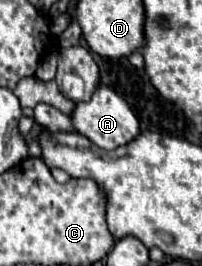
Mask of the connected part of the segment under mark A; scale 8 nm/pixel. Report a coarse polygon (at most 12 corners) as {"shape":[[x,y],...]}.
{"shape":[[108,86],[76,104],[72,124],[104,150],[140,134],[130,106]]}

